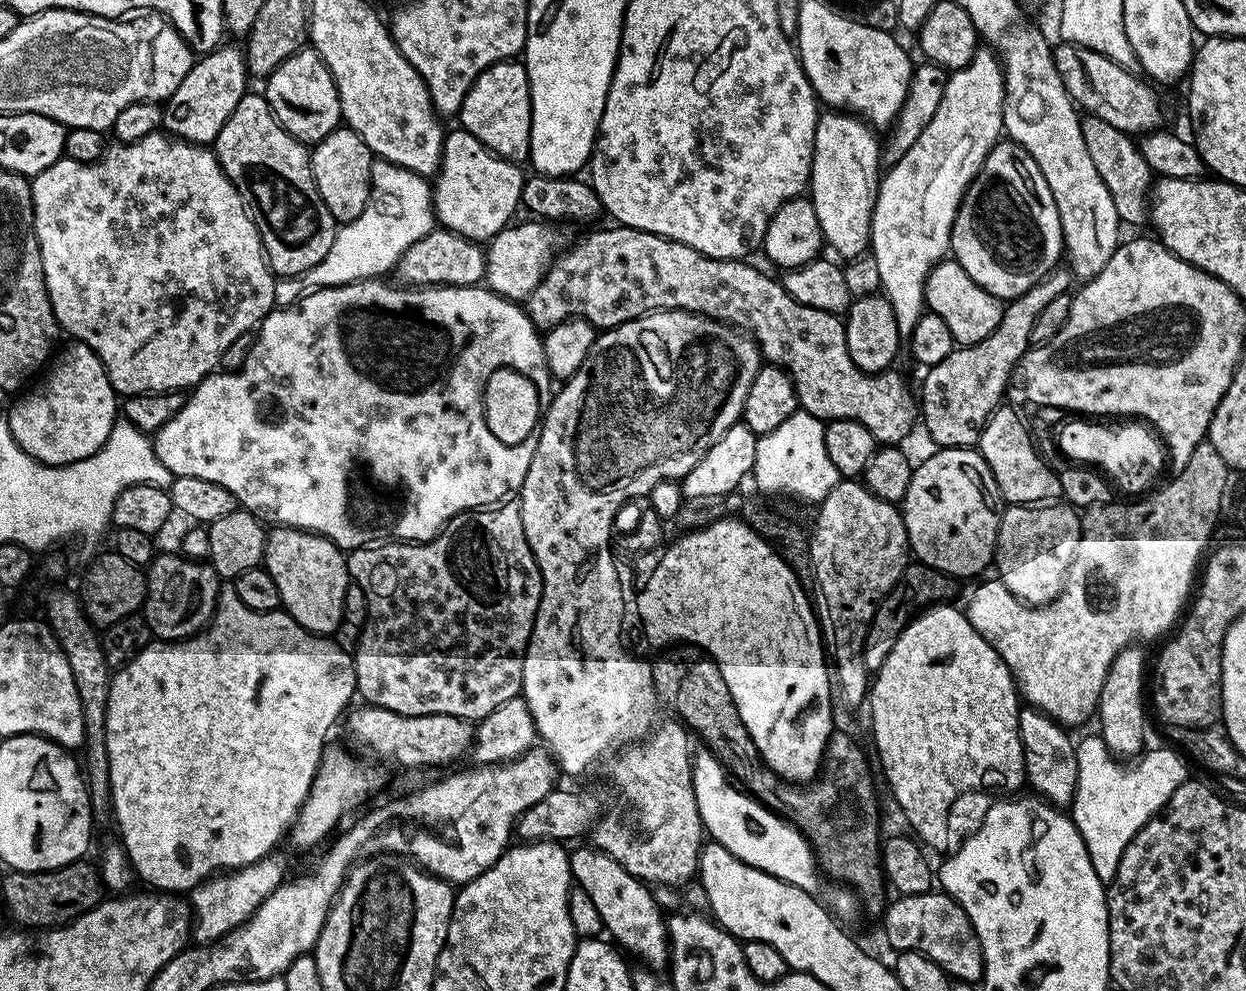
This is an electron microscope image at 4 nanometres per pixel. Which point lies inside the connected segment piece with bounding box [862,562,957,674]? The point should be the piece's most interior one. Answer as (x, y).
(919, 587)

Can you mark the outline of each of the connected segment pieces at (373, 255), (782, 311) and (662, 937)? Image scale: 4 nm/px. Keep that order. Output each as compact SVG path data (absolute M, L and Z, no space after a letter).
M377 159L372 166L372 189L366 210L354 222L341 224L330 246L330 254L301 276L285 276L274 286L275 307L286 308L301 296L318 288L336 288L339 284L355 284L358 280L383 277L427 232L434 227L432 189L429 181L389 160Z
M611 227L605 232L590 233L570 252L559 255L542 282L528 295L526 311L537 329L547 330L558 326L563 320L576 317L588 320L597 330L607 330L657 310L695 312L697 316L709 316L711 320L731 324L751 336L767 363L777 365L791 375L799 407L819 420L862 422L862 426L874 434L880 446L899 445L904 442L900 440L911 434L915 424L917 427L918 400L914 392L904 385L903 378L896 370L869 374L854 366L846 346L844 320L837 313L802 306L802 302L786 294L783 283L777 277L775 280L759 272L754 265L744 264L748 262L743 259L711 260L698 250L677 240L667 240L665 236L655 236L637 228Z
M587 847L573 851L568 861L572 867L573 881L578 885L579 891L585 892L590 902L594 902L594 910L598 910L604 923L604 932L625 953L633 952L634 955L641 956L645 965L660 966L656 964L663 960L665 963L670 956L668 925L665 913L660 913L660 908L652 897L653 889L645 881L628 873L622 865L614 862L614 858L610 858L599 848Z

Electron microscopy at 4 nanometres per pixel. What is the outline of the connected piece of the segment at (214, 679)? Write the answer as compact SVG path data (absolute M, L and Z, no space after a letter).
M226 582L221 585L216 610L203 632L197 632L183 642L153 642L143 648L131 662L111 673L102 749L104 748L108 755L108 784L112 787L112 808L116 811L116 824L120 827L121 836L119 839L131 871L135 875L137 872L148 883L145 885L149 889L159 890L164 894L191 893L193 888L210 876L258 863L279 845L276 843L283 836L285 839L296 813L304 805L312 780L316 777L320 753L326 746L324 739L327 738L332 723L340 715L341 719L353 703L352 696L354 700L357 695L356 662L353 653L349 649L347 652L342 645L335 644L334 641L335 639L327 636L314 636L307 632L293 616L283 610L255 612L250 610L250 606L242 606L242 598L238 598L234 586L231 582Z

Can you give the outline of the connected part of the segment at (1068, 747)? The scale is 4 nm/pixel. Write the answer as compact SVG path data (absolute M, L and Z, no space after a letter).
M1024 706L1020 709L1020 737L1024 751L1024 775L1026 784L1035 795L1049 804L1064 810L1069 807L1078 786L1078 758L1073 737L1068 737L1069 729L1052 720L1037 708Z

